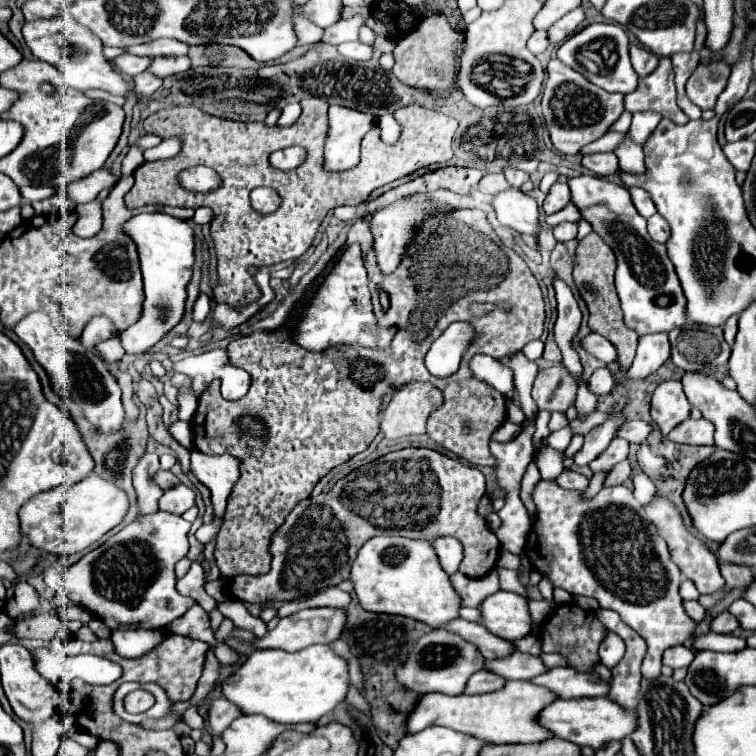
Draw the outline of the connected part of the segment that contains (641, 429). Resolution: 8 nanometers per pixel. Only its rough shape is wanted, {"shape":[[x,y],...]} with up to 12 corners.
{"shape":[[625,421],[619,437],[641,443],[653,431],[647,421]]}

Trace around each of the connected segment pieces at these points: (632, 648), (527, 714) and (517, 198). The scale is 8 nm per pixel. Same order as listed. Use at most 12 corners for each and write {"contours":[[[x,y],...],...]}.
{"contours":[[[615,611],[597,617],[627,645],[611,671],[609,697],[623,709],[635,709],[639,667],[647,645]],[[529,681],[483,695],[417,697],[407,733],[443,725],[487,743],[551,737],[557,699]],[[519,189],[493,199],[497,221],[539,237],[537,201]]]}

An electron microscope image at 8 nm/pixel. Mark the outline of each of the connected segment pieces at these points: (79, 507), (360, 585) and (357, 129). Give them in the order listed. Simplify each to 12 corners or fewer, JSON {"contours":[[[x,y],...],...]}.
{"contours":[[[91,473],[19,509],[51,555],[85,551],[127,513],[125,491]],[[373,537],[351,583],[373,613],[441,627],[461,599],[433,545]],[[331,105],[325,171],[359,161],[371,113]]]}

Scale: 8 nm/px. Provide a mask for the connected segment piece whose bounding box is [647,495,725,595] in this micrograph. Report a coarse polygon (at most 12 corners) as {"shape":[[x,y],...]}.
{"shape":[[663,497],[647,507],[673,563],[701,595],[725,589],[719,565]]}

